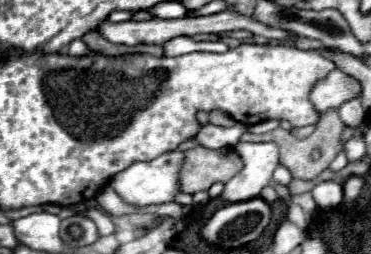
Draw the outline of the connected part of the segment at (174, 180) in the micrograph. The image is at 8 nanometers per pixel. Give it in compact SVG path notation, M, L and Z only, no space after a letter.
M167 152L157 156L155 160L147 160L147 162L135 162L129 168L125 168L123 172L115 174L109 184L111 188L131 206L137 208L145 208L149 204L163 204L163 202L171 202L173 196L179 192L179 168L183 162L183 152Z

